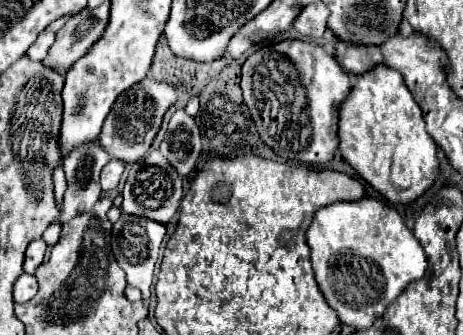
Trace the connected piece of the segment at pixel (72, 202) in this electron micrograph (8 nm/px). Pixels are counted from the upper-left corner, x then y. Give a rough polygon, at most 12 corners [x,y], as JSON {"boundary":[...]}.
{"boundary":[[97,139],[63,159],[69,187],[61,223],[99,201],[99,173],[111,157]]}

